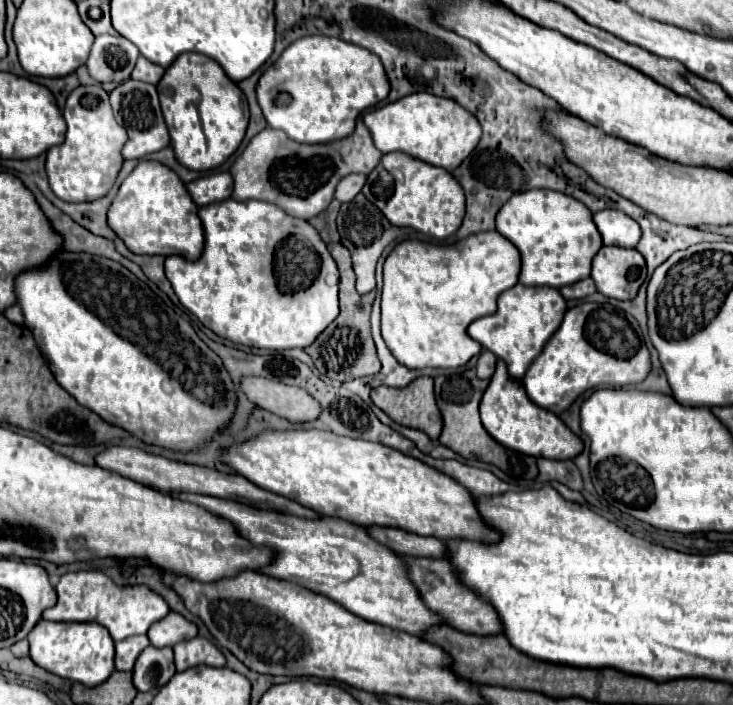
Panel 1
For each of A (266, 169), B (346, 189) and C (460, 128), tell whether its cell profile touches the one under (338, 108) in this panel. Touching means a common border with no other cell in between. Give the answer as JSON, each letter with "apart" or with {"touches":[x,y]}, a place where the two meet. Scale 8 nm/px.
{"A":{"touches":[314,143]},"B":"apart","C":{"touches":[371,108]}}

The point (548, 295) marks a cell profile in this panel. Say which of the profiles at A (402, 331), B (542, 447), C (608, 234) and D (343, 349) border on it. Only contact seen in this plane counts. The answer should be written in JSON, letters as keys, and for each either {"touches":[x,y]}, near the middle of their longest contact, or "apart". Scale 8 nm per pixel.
{"A":{"touches":[486,315]},"B":{"touches":[507,369]},"C":"apart","D":"apart"}

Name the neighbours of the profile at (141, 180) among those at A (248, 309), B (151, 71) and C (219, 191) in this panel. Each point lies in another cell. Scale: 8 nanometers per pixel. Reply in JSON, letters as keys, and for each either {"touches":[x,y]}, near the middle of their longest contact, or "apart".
{"A":{"touches":[203,246]},"B":"apart","C":{"touches":[191,196]}}

